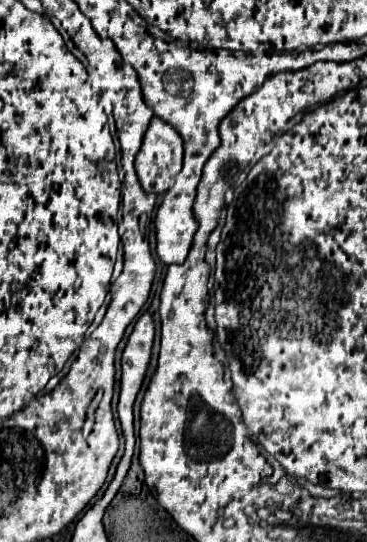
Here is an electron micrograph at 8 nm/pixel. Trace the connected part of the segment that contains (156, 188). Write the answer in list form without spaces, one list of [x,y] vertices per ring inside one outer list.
[[[153,116],[149,130],[145,132],[145,138],[143,138],[143,146],[137,154],[137,162],[135,162],[137,176],[139,176],[143,190],[153,192],[153,194],[165,194],[173,186],[175,176],[181,172],[181,160],[183,160],[183,140],[181,140],[181,136],[177,134],[177,130],[171,124]]]

